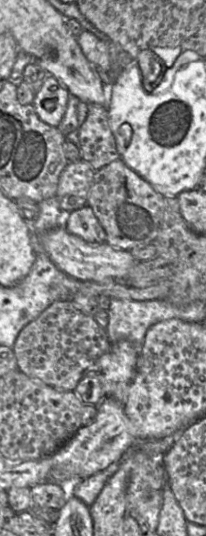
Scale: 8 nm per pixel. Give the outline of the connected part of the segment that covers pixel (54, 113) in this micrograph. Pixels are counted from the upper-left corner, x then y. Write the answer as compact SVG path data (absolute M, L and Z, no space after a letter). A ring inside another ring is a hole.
M48 75L39 92L35 94L33 107L46 124L57 127L67 108L70 93L52 75Z

